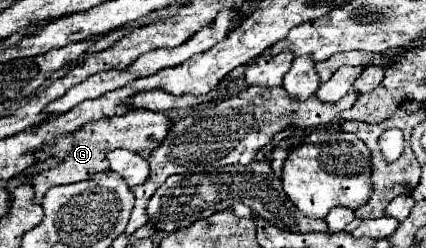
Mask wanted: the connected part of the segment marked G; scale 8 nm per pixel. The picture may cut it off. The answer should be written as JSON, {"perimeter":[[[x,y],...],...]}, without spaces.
{"perimeter":[[[130,110],[124,116],[112,116],[112,118],[102,118],[90,124],[84,124],[78,132],[70,134],[70,136],[62,136],[60,140],[56,140],[54,146],[50,148],[42,148],[40,152],[36,152],[36,156],[40,160],[46,160],[48,156],[60,156],[62,162],[46,172],[34,174],[30,178],[30,182],[34,184],[34,202],[42,202],[44,200],[44,192],[52,186],[58,184],[72,184],[72,182],[82,182],[88,180],[90,176],[98,174],[98,172],[108,172],[108,152],[116,150],[116,148],[124,148],[130,152],[136,152],[144,158],[148,158],[158,146],[160,140],[164,140],[164,136],[168,136],[170,128],[172,128],[172,120],[162,114],[162,112],[152,112],[152,110]]]}

